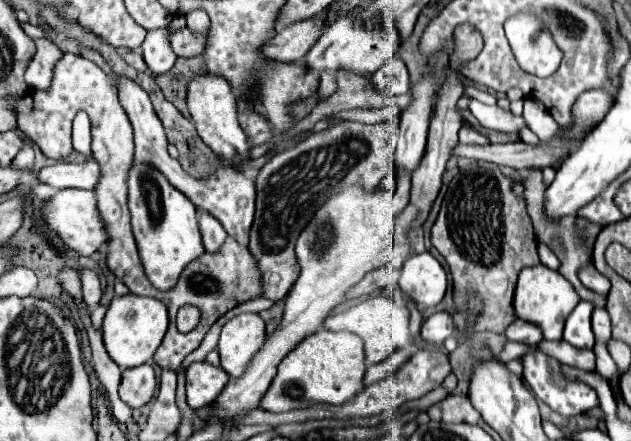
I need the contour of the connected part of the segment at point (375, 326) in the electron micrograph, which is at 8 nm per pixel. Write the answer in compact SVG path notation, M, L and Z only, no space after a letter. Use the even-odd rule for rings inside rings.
M376 296L376 298L368 298L344 312L338 312L334 316L328 316L324 320L324 328L326 330L346 330L352 334L358 334L364 340L364 354L366 354L366 364L378 364L382 362L386 356L390 356L394 350L398 348L406 348L412 344L410 338L410 330L408 330L408 320L410 314L402 308L398 308L394 304L394 300L386 298L386 296Z

